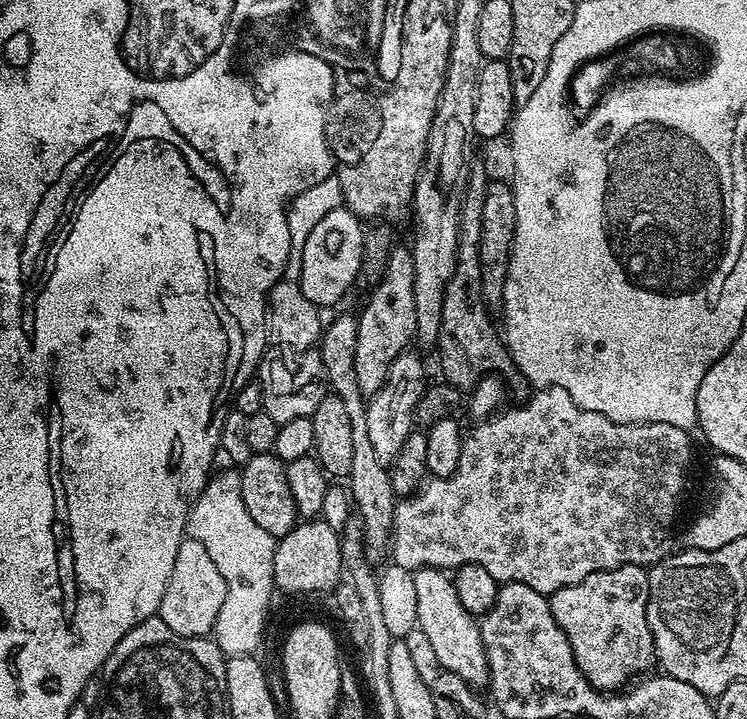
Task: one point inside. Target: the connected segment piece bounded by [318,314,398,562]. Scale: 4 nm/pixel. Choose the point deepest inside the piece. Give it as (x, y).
(371, 491)

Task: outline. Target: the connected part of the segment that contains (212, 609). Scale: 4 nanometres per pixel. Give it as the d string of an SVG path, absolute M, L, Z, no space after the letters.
M185 537L179 544L174 570L160 603L159 617L170 630L182 637L209 635L216 625L218 612L226 598L226 584L218 566L211 561L210 554L202 542Z

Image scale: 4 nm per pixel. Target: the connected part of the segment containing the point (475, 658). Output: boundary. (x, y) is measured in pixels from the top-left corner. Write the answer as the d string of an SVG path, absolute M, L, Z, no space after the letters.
M418 568L414 571L414 586L418 590L418 630L426 634L430 646L438 654L441 669L458 674L458 678L473 686L487 685L488 663L480 625L477 617L462 606L452 576L443 568Z

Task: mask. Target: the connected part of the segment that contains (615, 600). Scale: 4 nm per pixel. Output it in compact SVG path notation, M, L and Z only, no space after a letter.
M623 564L621 568L595 572L574 586L566 586L562 590L551 593L548 601L550 610L554 614L554 622L562 626L570 642L570 650L574 650L574 662L578 670L601 692L613 693L623 689L633 678L651 669L648 667L656 660L656 647L646 614L648 605L647 567L638 564Z

